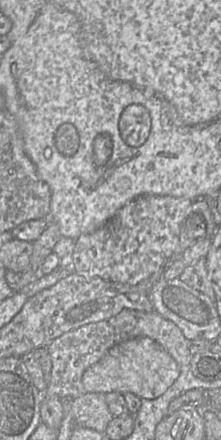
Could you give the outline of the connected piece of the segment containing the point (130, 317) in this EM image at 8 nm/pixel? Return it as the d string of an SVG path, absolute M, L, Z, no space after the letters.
M124 309L109 319L81 326L54 339L48 346L52 359L51 381L45 391L46 396L78 398L86 393L82 382L84 372L100 361L115 345L136 337L149 337L163 346L180 366L189 366L192 358L191 341L172 321L156 311L143 312Z

